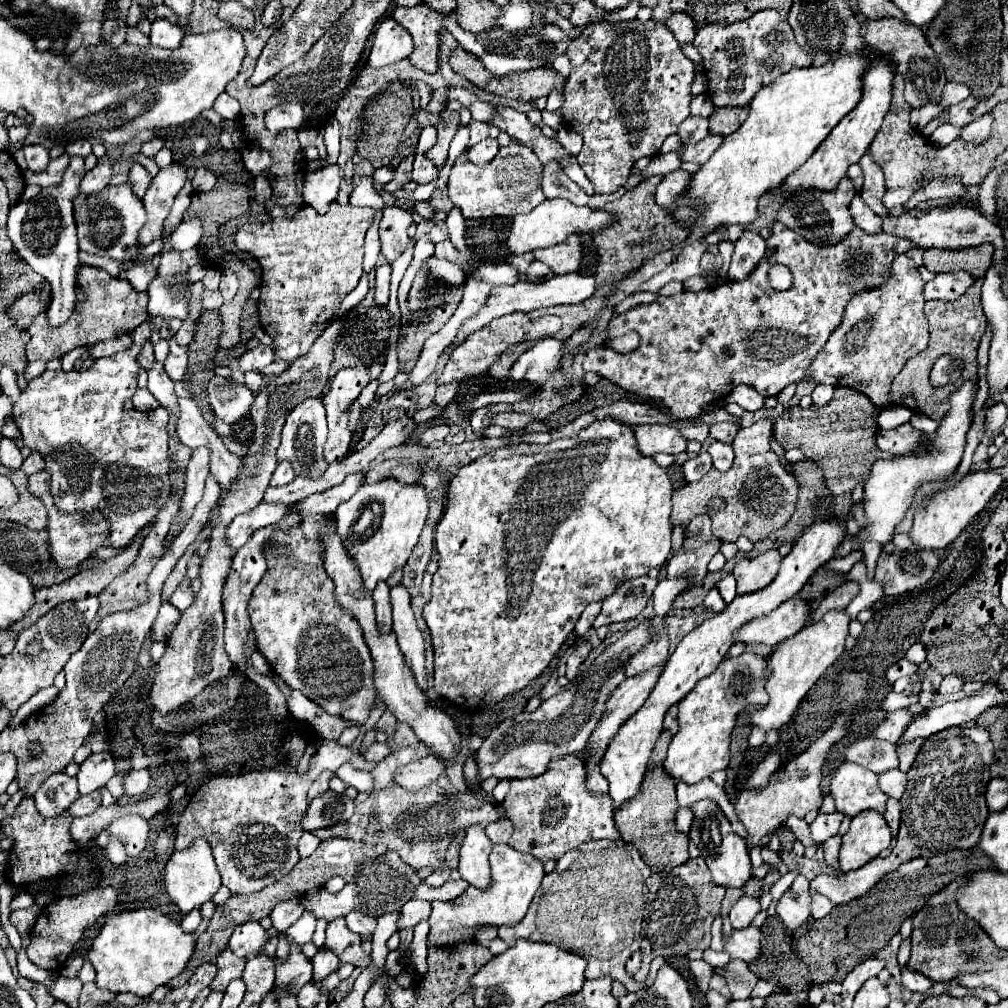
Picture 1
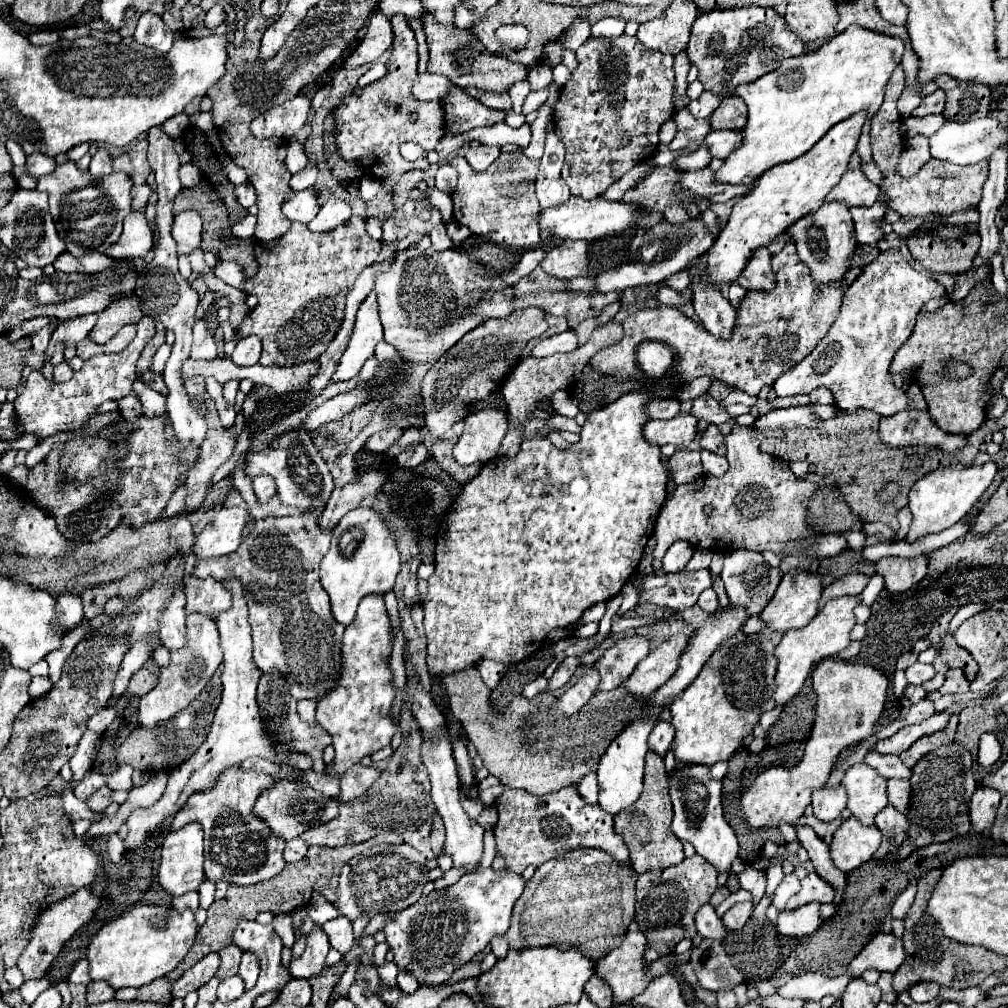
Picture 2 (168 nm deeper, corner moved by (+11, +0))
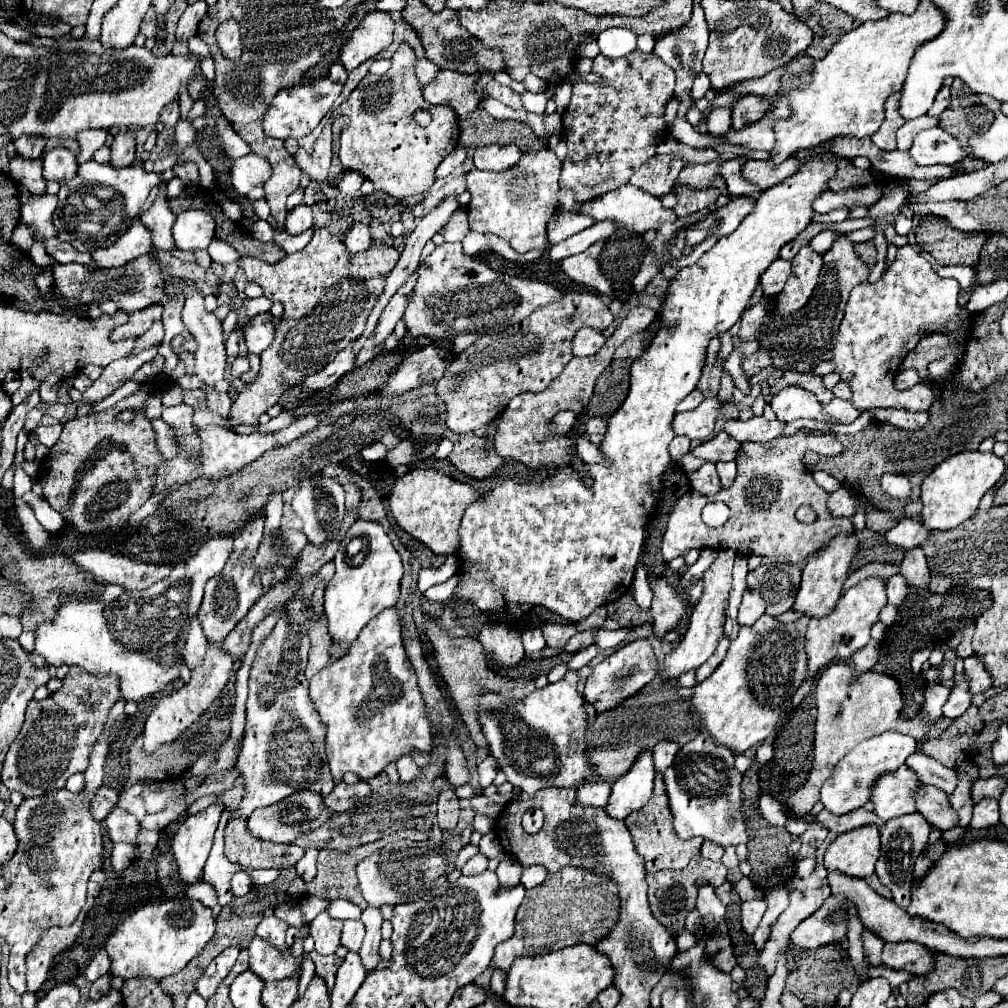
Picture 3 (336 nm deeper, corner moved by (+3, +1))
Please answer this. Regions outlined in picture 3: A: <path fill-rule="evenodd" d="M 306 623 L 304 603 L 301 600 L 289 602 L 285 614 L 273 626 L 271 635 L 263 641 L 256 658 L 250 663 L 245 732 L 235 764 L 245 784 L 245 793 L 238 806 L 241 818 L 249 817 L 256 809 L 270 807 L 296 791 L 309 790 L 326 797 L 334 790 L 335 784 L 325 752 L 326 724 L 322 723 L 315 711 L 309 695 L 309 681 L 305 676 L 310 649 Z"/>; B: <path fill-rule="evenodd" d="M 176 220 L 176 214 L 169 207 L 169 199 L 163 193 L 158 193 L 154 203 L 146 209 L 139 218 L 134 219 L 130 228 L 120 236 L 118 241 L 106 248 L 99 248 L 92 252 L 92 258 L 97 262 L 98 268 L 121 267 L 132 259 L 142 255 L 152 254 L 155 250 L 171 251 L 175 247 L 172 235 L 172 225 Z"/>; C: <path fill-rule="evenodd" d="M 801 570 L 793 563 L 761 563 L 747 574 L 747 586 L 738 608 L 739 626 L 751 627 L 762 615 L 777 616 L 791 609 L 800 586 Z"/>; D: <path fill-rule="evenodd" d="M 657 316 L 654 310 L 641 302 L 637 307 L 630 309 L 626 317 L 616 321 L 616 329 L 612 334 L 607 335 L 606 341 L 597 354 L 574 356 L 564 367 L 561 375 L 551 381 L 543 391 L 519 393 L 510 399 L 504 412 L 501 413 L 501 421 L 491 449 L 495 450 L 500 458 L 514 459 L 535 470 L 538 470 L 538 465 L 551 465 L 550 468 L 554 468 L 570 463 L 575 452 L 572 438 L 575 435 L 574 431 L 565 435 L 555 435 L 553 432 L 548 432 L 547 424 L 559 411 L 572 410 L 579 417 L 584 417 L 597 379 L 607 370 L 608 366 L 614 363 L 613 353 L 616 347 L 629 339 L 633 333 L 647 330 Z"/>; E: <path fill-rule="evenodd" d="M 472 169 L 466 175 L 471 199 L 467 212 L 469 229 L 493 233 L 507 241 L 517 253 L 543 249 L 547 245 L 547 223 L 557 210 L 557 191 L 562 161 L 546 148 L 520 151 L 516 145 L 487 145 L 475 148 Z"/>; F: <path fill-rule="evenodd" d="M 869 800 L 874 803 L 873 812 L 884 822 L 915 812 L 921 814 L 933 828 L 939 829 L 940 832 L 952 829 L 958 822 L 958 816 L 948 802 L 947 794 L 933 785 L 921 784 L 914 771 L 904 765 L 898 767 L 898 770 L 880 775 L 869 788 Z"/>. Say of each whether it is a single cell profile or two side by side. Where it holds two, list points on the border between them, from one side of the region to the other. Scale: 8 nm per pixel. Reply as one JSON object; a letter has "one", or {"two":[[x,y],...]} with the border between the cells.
{"A":"one","B":{"two":[[139,218],[149,229],[155,249]]},"C":"one","D":"one","E":{"two":[[523,154],[517,162],[504,170],[481,170],[474,166]]},"F":{"two":[[921,784],[914,790],[914,802],[917,811]]}}

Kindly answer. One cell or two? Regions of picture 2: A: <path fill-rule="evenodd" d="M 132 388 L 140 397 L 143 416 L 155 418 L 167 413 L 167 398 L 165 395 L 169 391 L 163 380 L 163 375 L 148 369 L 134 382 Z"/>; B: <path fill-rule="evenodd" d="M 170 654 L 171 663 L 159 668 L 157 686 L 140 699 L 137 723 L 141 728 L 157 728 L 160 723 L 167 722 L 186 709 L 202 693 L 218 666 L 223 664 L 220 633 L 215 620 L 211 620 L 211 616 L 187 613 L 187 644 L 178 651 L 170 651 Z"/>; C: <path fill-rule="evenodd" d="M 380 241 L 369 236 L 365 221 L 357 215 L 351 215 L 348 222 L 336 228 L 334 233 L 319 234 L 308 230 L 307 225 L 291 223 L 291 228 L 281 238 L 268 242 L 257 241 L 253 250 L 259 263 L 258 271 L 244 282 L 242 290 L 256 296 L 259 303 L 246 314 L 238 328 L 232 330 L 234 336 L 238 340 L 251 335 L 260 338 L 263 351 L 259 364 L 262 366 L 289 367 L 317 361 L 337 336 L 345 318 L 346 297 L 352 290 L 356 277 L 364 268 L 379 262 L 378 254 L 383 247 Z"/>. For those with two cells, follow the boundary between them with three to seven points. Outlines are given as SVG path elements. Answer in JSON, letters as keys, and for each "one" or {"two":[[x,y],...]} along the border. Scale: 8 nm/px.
{"A":{"two":[[138,379],[141,379],[164,395]]},"B":"one","C":"one"}

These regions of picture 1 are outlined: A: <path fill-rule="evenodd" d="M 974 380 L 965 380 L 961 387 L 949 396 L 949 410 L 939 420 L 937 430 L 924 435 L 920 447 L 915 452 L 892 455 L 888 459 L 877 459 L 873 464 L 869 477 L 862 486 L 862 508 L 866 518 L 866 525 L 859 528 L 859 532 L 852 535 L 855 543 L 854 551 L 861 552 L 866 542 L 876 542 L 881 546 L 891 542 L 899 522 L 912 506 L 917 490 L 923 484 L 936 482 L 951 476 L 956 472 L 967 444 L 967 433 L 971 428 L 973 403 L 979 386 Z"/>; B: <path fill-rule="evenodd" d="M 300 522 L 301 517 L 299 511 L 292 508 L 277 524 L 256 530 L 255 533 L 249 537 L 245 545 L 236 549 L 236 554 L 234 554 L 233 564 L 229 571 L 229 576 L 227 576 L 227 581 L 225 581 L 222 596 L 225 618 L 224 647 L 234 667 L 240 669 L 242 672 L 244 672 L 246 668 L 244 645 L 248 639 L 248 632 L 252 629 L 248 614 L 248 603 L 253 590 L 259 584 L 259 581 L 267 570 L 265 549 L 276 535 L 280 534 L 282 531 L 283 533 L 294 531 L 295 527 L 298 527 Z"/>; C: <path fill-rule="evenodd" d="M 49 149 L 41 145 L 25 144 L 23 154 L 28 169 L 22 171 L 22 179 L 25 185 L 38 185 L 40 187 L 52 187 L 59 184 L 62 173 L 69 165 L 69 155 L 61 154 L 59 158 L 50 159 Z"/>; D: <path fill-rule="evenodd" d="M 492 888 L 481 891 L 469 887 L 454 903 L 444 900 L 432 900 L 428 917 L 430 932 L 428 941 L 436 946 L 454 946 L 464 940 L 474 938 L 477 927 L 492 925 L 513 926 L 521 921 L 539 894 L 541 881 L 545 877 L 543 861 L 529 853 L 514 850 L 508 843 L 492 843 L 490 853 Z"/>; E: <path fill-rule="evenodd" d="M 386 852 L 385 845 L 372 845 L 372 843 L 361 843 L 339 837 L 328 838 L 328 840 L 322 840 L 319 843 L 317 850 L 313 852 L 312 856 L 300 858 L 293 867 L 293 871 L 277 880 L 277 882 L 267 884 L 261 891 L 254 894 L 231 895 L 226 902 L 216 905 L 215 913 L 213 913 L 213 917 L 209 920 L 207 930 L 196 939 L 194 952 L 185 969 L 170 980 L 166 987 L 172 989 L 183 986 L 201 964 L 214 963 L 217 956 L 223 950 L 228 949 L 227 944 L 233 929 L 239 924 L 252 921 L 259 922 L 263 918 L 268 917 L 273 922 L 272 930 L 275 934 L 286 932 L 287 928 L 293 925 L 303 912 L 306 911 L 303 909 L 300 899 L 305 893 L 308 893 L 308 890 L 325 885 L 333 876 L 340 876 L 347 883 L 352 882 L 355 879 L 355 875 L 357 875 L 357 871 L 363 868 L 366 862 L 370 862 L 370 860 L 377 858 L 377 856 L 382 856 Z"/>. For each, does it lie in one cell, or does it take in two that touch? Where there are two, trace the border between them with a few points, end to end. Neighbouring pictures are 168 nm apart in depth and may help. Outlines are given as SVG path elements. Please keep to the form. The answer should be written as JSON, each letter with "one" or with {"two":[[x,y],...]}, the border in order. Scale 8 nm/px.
{"A":"one","B":"one","C":{"two":[[50,159],[40,170],[27,169]]},"D":"one","E":{"two":[[299,899],[292,897],[279,901],[270,910],[268,917]]}}

